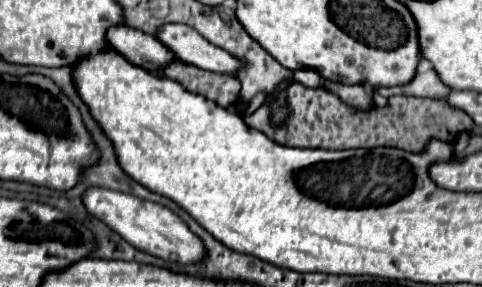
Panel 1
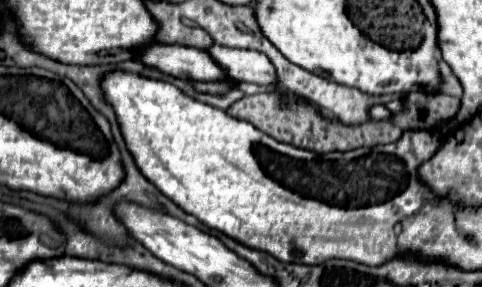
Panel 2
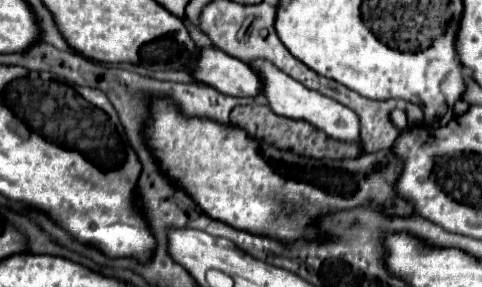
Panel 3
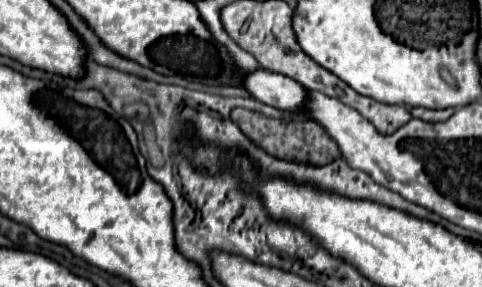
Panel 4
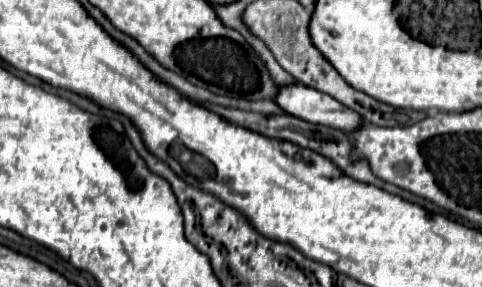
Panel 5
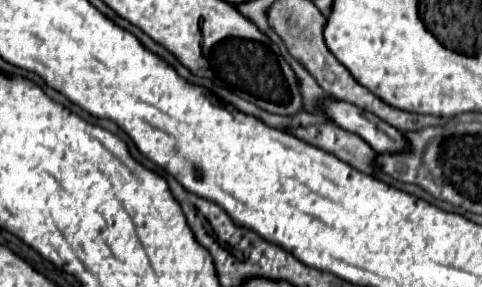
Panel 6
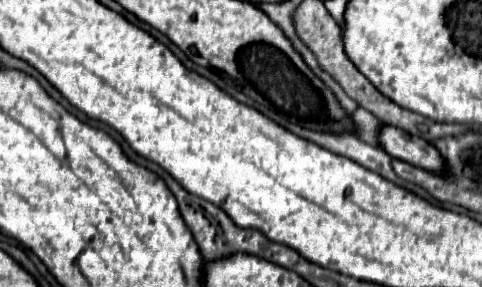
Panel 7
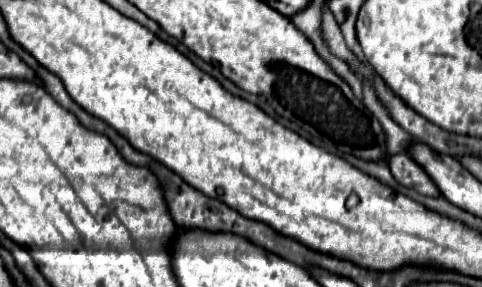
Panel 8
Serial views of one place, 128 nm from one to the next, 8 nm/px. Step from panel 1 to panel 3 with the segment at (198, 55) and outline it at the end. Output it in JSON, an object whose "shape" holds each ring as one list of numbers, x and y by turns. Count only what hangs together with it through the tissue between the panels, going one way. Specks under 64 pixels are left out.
{"shape":[[256,60,256,64,250,64,254,70,258,70,264,76,264,96,270,100,270,108,286,118,304,118,308,120,312,126,320,128,322,132,326,132,328,136,332,136,334,140,344,140,344,142,360,142,360,118,356,116,356,112,352,112,350,108,344,108,344,104,328,98,328,96,320,96,320,92,312,92,308,88,304,88,300,82,292,80,288,74,280,72,276,66,272,66,266,60]]}

